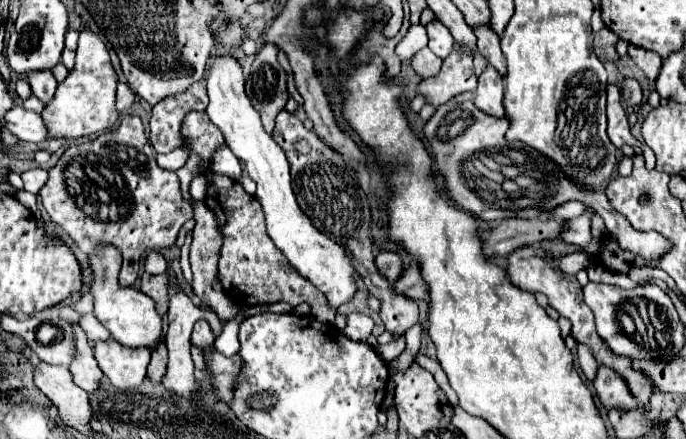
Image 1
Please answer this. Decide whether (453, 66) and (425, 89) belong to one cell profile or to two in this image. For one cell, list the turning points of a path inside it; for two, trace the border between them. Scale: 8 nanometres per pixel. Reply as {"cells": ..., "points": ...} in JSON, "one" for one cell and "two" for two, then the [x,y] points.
{"cells":"one","points":[[442,77]]}

